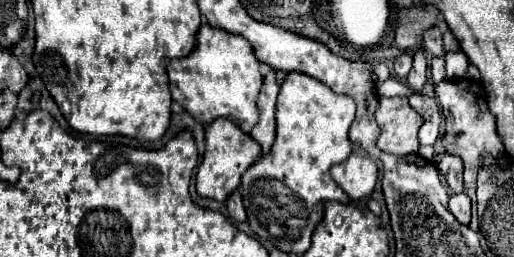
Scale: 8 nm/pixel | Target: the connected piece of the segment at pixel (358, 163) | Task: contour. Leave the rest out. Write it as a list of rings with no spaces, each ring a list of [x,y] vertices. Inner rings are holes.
[[[350,155],[344,163],[334,165],[330,173],[352,201],[368,197],[378,181],[376,163],[362,155]]]

